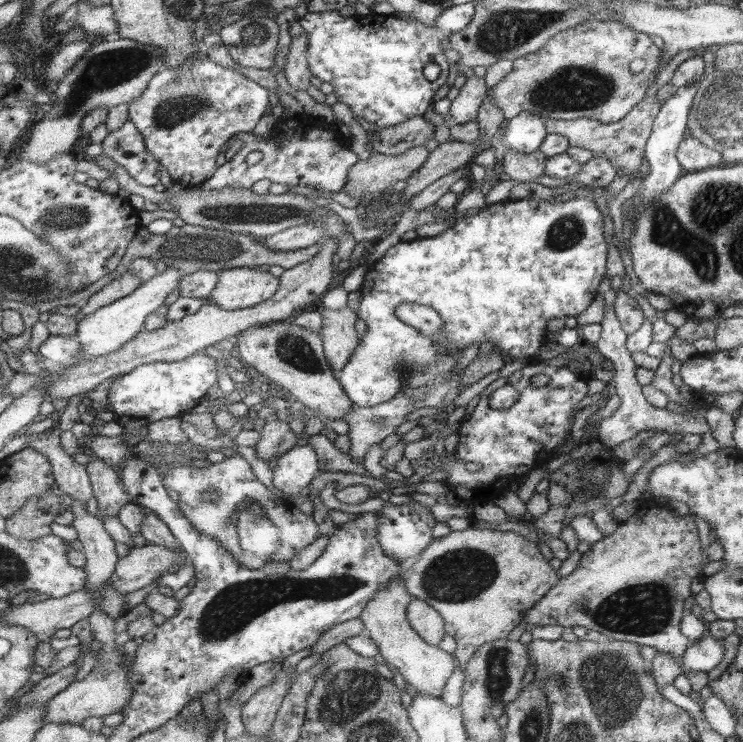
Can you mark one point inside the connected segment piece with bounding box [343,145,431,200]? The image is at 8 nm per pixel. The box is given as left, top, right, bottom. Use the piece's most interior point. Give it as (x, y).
(378, 173)

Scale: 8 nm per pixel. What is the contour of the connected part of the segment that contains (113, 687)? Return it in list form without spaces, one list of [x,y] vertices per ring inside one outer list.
[[[94,612],[88,622],[94,632],[94,639],[102,643],[102,656],[104,663],[96,665],[94,669],[80,681],[72,681],[62,692],[55,694],[48,702],[48,710],[45,712],[45,723],[54,724],[81,724],[90,716],[103,717],[107,714],[120,712],[129,703],[130,695],[133,694],[133,687],[129,682],[130,666],[133,663],[125,656],[124,650],[114,651],[116,638],[116,621],[108,617],[106,613]]]

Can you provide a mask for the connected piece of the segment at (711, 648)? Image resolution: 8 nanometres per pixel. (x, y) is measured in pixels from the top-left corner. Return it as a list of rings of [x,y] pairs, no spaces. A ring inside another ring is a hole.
[[[709,633],[705,634],[696,643],[692,642],[686,650],[684,658],[680,660],[682,672],[685,675],[691,670],[710,672],[722,660],[723,650],[722,639],[714,639]]]

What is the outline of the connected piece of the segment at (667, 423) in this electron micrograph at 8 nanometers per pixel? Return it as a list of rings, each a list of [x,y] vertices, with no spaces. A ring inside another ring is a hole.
[[[605,305],[604,319],[599,323],[601,326],[601,337],[595,342],[595,351],[600,352],[602,356],[610,362],[610,367],[613,368],[613,379],[610,381],[616,387],[616,394],[621,398],[621,403],[616,412],[611,417],[603,418],[598,422],[595,438],[602,445],[614,447],[624,440],[630,440],[646,430],[649,432],[661,430],[661,432],[678,433],[678,434],[703,434],[711,435],[711,426],[706,422],[705,418],[694,419],[682,415],[682,413],[668,413],[666,407],[656,408],[652,406],[644,393],[641,391],[641,385],[636,380],[635,370],[638,366],[634,364],[631,352],[626,346],[627,332],[621,327],[616,313],[612,305]]]

